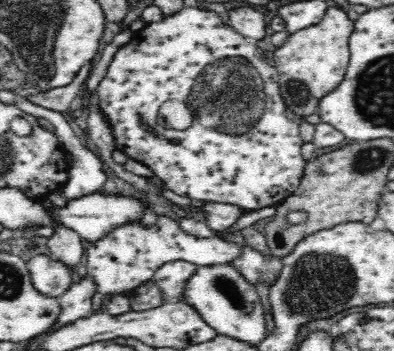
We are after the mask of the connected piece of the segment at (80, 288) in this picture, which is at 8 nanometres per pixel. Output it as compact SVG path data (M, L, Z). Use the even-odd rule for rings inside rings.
M86 274L78 281L72 283L68 291L64 291L59 296L61 305L61 312L58 321L53 325L50 332L59 329L60 325L66 323L74 323L76 319L86 317L93 313L92 311L92 296L98 292L96 282L93 281L92 276Z

